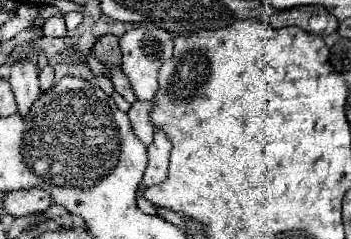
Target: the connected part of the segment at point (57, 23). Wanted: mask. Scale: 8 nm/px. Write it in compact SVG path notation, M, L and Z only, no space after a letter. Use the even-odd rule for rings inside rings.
M49 17L49 19L45 19L45 23L43 23L43 35L45 37L61 37L61 35L65 35L65 21L63 21L63 17Z

